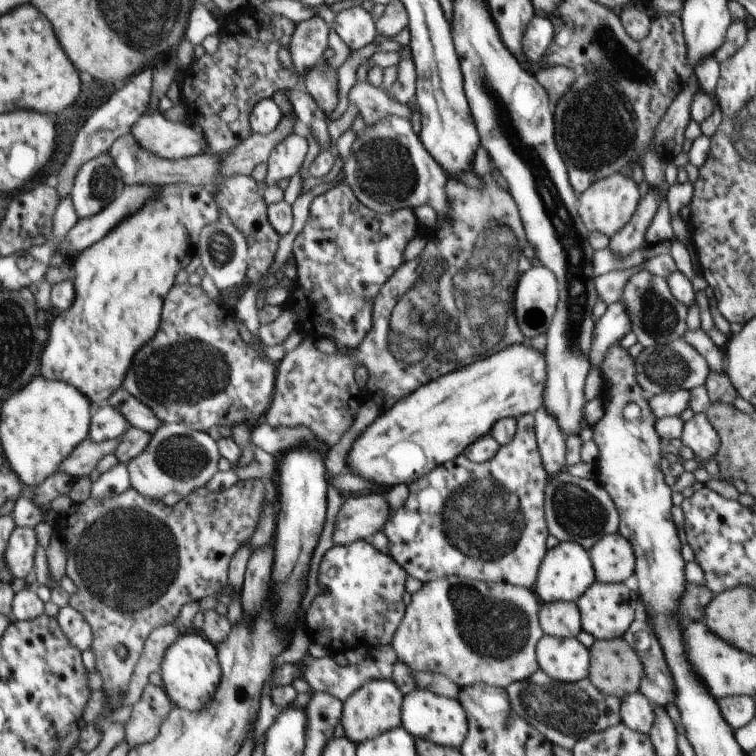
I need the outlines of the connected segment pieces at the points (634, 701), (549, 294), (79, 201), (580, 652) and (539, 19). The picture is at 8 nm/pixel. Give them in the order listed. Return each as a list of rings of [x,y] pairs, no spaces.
[[[639,690],[621,699],[621,722],[628,728],[650,734],[655,721],[654,704]]]
[[[544,266],[522,274],[515,292],[515,317],[526,340],[545,333],[556,312],[559,284],[556,275]]]
[[[108,151],[85,162],[78,169],[70,192],[78,217],[98,214],[124,187],[121,170]]]
[[[544,635],[535,648],[539,668],[551,679],[575,683],[589,676],[589,649],[576,637]]]
[[[534,15],[522,37],[522,46],[532,63],[540,65],[555,38],[555,30],[548,17]]]

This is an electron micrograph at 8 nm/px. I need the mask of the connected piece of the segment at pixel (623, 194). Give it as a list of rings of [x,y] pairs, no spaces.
[[[621,172],[611,174],[605,179],[596,181],[590,188],[578,195],[577,209],[580,218],[589,232],[602,232],[610,238],[621,228],[624,228],[632,215],[636,212],[641,201],[638,185],[630,177],[625,177]]]

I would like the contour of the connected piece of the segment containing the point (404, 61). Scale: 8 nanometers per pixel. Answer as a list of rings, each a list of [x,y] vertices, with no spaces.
[[[403,46],[403,50],[399,53],[401,61],[398,64],[398,78],[385,93],[394,102],[407,105],[415,98],[417,70],[412,58],[409,57],[409,46]]]

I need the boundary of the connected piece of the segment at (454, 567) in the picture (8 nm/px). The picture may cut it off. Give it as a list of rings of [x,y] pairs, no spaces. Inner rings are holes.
[[[533,413],[520,415],[517,420],[517,429],[514,438],[505,445],[501,445],[494,458],[490,460],[475,463],[465,454],[460,454],[458,458],[434,468],[428,476],[416,480],[414,484],[410,484],[410,498],[385,522],[383,532],[389,540],[388,555],[391,555],[395,561],[407,572],[408,576],[414,577],[423,584],[431,580],[456,575],[468,580],[484,581],[487,583],[508,583],[517,587],[534,589],[540,563],[546,556],[548,548],[546,547],[546,538],[548,538],[549,530],[545,515],[545,488],[549,482],[550,475],[545,471],[542,464],[541,454],[537,445],[535,435],[535,418]]]

